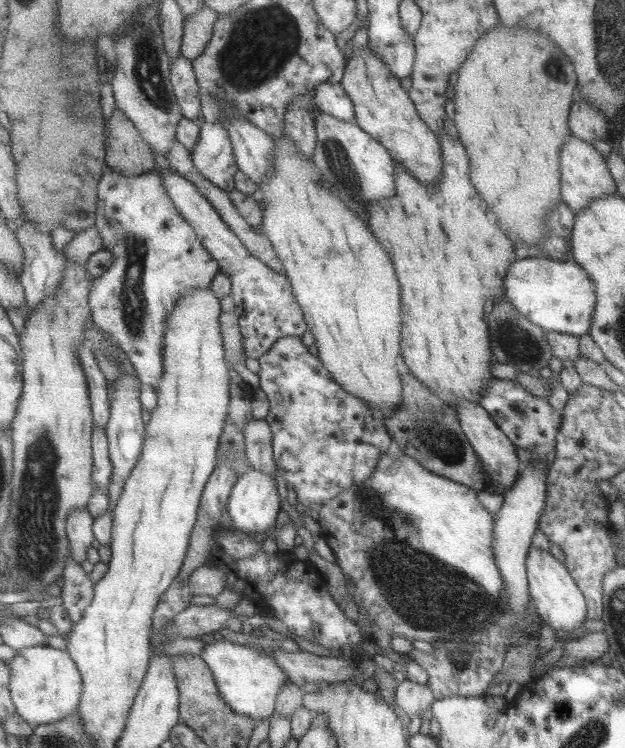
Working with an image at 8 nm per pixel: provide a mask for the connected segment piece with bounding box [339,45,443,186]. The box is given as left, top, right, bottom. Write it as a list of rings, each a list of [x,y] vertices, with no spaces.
[[[349,45],[349,50],[352,58],[339,83],[354,103],[358,126],[386,147],[396,164],[401,164],[418,182],[424,186],[438,184],[443,171],[442,147],[438,134],[432,132],[420,118],[408,91],[401,85],[401,79],[393,74],[384,59],[373,54],[369,46],[354,49]]]

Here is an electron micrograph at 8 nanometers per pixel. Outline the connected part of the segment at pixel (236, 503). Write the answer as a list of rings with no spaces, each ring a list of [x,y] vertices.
[[[252,469],[248,474],[240,477],[236,484],[229,503],[229,514],[233,519],[231,529],[240,530],[242,534],[247,533],[255,537],[259,532],[268,532],[280,518],[282,512],[282,496],[276,485],[276,478],[266,474],[262,470]]]

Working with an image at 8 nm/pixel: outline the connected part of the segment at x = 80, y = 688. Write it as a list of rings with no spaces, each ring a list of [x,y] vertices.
[[[52,645],[18,650],[11,665],[13,700],[18,714],[35,728],[66,721],[77,714],[85,693],[85,678],[69,650],[60,650]]]

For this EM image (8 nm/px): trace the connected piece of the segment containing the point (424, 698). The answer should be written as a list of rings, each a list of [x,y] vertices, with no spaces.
[[[408,679],[398,684],[394,702],[408,717],[421,716],[430,710],[435,702],[433,692],[427,684],[420,684]]]

